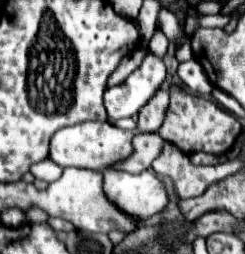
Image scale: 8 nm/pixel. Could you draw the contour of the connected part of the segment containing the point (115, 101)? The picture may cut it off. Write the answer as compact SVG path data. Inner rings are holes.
M142 40L140 48L144 50L144 60L122 84L108 88L104 94L104 106L108 120L132 118L138 110L154 96L154 90L164 82L164 60L154 56L148 48L148 42Z

